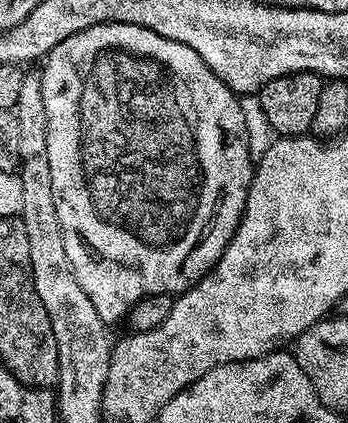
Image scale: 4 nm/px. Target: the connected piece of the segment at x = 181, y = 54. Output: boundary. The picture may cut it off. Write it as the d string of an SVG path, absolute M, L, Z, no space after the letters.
M107 22L86 28L74 36L66 36L66 40L62 40L62 44L55 46L48 53L48 57L43 59L43 66L44 70L39 71L39 76L42 84L42 100L46 104L46 153L50 156L50 176L54 179L54 208L58 208L58 224L62 224L62 240L66 240L66 257L70 259L70 268L74 268L74 276L78 280L78 284L82 284L86 296L90 296L90 301L94 303L94 309L98 311L98 316L102 316L102 320L109 324L123 323L127 319L128 313L132 311L134 303L149 298L151 294L171 294L173 296L183 294L195 282L205 278L222 256L222 252L226 252L226 248L238 228L240 218L244 215L244 205L252 183L254 169L254 159L248 151L246 120L240 107L240 98L230 87L222 84L222 80L218 80L218 76L214 76L214 72L210 72L206 60L202 60L202 56L198 56L198 52L194 52L194 48L186 48L186 44L178 44L178 40L166 40L166 36L158 36L158 32L150 32L150 28L142 28L138 24Z

